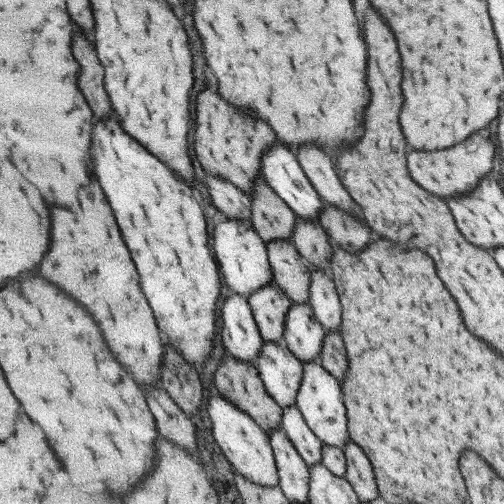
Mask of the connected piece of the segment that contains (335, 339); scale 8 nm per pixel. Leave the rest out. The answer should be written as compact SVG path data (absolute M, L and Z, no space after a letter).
M326 330L321 353L321 365L342 384L348 372L349 360L343 343L343 338L338 330Z

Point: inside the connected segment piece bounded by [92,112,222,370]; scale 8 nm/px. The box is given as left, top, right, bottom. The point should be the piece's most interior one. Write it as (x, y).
(160, 216)

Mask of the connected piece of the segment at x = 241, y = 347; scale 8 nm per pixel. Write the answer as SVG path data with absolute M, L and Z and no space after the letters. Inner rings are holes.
M235 292L222 303L222 340L230 356L254 363L263 347L263 338L245 298Z

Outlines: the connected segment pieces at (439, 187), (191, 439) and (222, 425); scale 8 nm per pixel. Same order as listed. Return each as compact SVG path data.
M472 134L464 144L456 144L446 150L436 152L412 152L407 154L407 167L414 182L417 182L430 194L444 198L456 198L459 194L467 194L475 190L478 183L487 178L492 170L496 146L488 138L480 134Z
M150 388L146 392L148 406L156 418L158 432L186 448L192 457L200 460L196 444L196 421L193 421L162 388Z
M213 392L211 395L207 409L212 423L213 437L219 444L222 454L228 459L228 463L232 465L234 472L262 487L279 485L279 475L268 434L248 414L235 404L228 402L221 394Z

